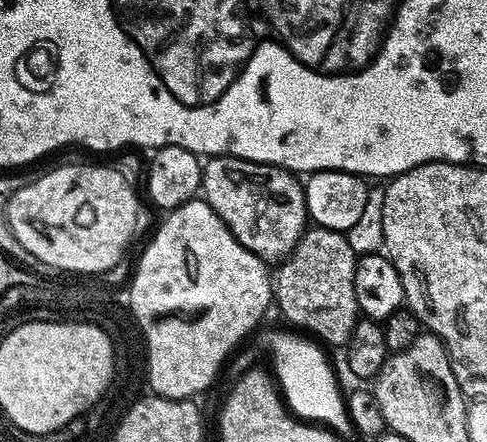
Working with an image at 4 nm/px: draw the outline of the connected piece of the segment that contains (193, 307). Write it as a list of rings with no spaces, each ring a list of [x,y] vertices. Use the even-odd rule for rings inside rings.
[[[194,198],[186,204],[172,209],[169,216],[157,228],[157,233],[149,240],[141,261],[137,264],[137,273],[133,272],[131,279],[135,281],[133,289],[133,307],[152,345],[153,366],[171,366],[181,368],[181,374],[201,374],[207,380],[219,378],[221,367],[226,367],[227,361],[246,343],[249,335],[252,337],[258,331],[257,323],[265,316],[265,311],[271,308],[275,296],[275,284],[268,272],[266,261],[247,250],[237,241],[235,234],[211,210],[204,198]]]

